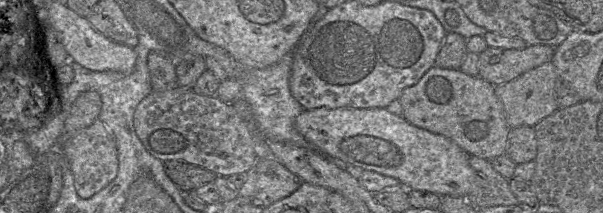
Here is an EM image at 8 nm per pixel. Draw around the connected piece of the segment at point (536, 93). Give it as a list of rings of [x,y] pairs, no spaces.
[[[549,61],[512,81],[495,86],[495,94],[503,106],[509,127],[534,127],[542,119],[554,113],[559,108],[556,100],[556,87],[559,82],[556,68],[552,61]]]

